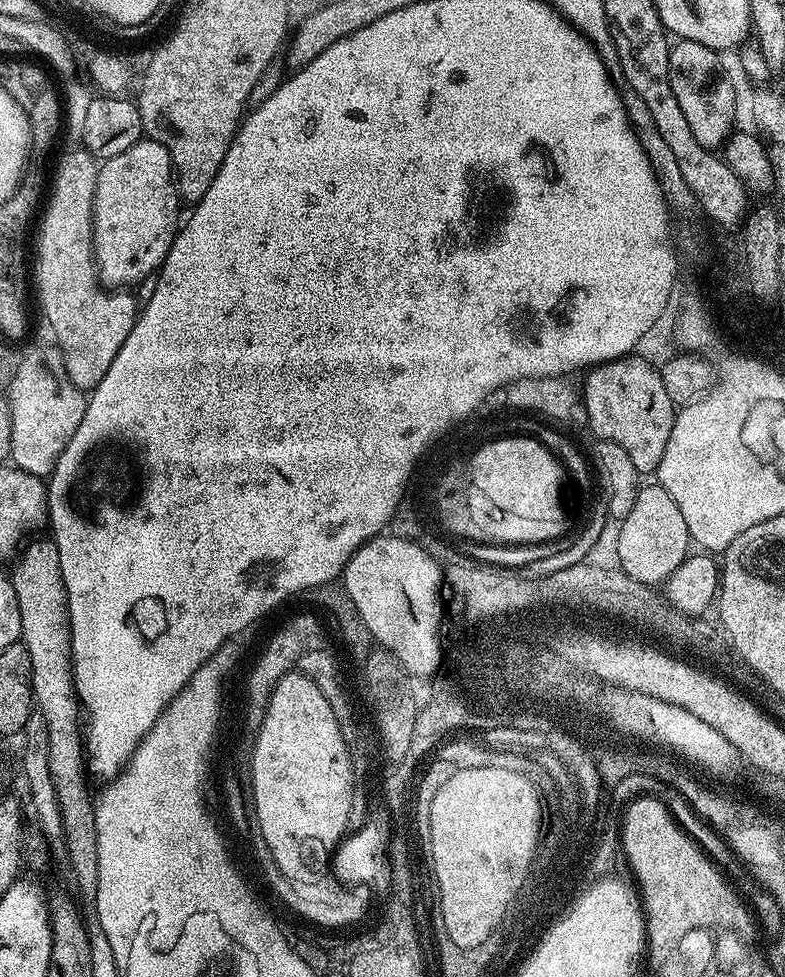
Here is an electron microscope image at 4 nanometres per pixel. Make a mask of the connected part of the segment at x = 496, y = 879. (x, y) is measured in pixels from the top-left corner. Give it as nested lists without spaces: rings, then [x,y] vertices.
[[[455,769],[434,795],[430,806],[433,868],[440,887],[441,920],[455,946],[468,948],[484,940],[494,916],[504,911],[508,896],[516,892],[516,884],[520,884],[520,876],[528,868],[526,854],[532,853],[533,841],[542,829],[542,796],[530,781],[527,775],[509,770]]]

